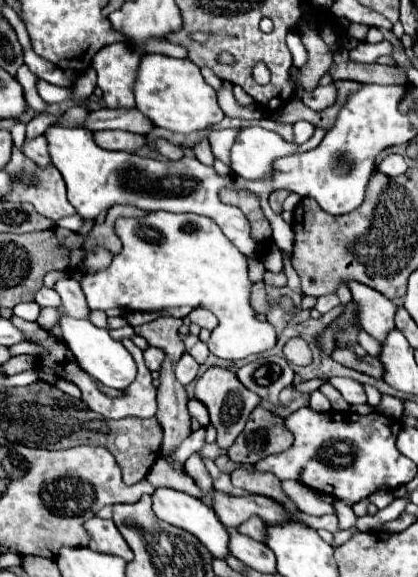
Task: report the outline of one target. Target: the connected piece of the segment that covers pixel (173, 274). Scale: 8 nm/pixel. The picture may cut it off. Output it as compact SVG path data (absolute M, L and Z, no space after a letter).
M152 212L144 218L116 218L116 234L122 240L122 250L114 256L104 270L84 274L80 286L88 300L90 310L160 310L174 306L202 306L218 316L218 325L211 331L208 350L224 360L242 360L252 354L266 352L276 346L274 326L258 322L256 312L250 308L250 288L246 256L232 246L232 242L220 232L218 224L198 214L172 214Z

